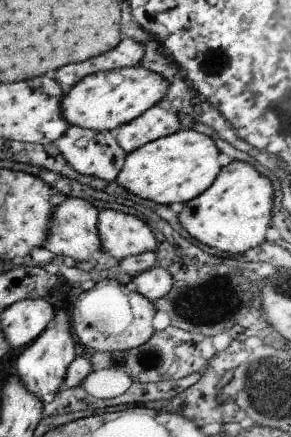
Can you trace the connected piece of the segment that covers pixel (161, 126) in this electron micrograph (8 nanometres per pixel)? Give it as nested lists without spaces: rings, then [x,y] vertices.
[[[154,105],[139,117],[114,130],[118,143],[128,153],[134,152],[147,142],[178,132],[180,123],[174,113]]]

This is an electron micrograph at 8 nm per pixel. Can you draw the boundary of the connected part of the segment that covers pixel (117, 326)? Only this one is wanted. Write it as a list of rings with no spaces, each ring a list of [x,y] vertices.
[[[103,279],[90,290],[80,294],[72,312],[72,330],[82,347],[92,350],[120,352],[138,348],[154,336],[152,320],[156,310],[152,301],[133,287],[118,283],[116,279]]]

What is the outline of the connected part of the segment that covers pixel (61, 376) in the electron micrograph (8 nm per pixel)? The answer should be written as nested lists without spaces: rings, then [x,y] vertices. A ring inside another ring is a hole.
[[[56,309],[55,321],[18,357],[17,374],[27,389],[37,397],[44,398],[48,394],[56,394],[62,390],[67,378],[67,370],[76,356],[76,345],[70,336],[68,314],[63,309]]]

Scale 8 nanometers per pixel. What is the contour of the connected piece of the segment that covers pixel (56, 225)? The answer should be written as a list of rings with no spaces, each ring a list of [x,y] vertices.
[[[72,195],[56,199],[57,205],[51,214],[49,227],[43,240],[43,247],[55,256],[70,256],[74,261],[82,262],[102,252],[97,222],[99,210],[83,198]]]

